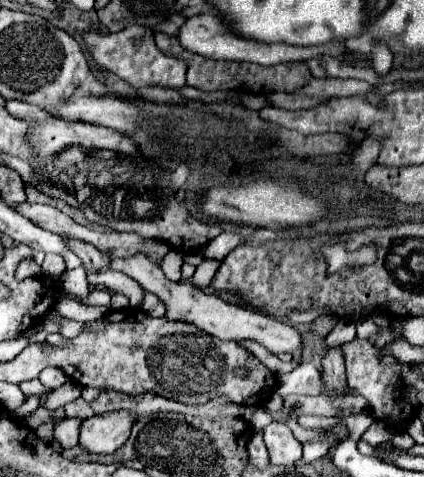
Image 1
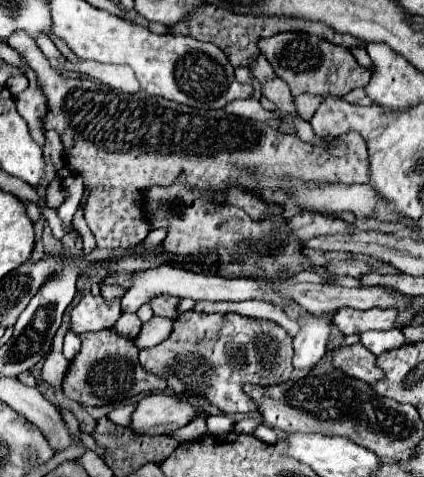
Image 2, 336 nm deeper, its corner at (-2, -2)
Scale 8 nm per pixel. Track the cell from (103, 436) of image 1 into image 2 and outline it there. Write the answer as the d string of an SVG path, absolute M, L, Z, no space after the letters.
M158 392L158 394L144 396L138 402L132 414L132 430L138 434L152 434L152 436L164 434L164 432L172 432L186 426L198 416L208 418L206 412L198 410L186 400Z

